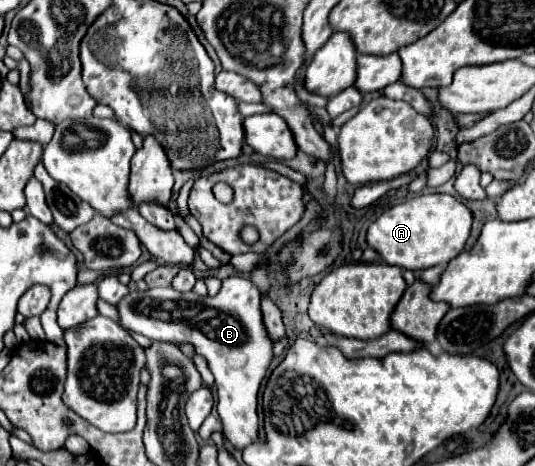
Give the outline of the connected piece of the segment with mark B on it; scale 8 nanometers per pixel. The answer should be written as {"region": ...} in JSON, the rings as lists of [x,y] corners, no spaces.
{"region":[[[230,275],[222,281],[222,289],[216,295],[194,295],[190,293],[180,293],[172,287],[154,287],[146,291],[130,291],[120,303],[120,319],[122,325],[142,333],[148,339],[160,339],[160,341],[170,341],[176,345],[190,343],[194,347],[194,355],[202,355],[208,361],[208,369],[212,371],[216,379],[216,389],[218,389],[218,415],[224,425],[224,437],[236,447],[244,449],[252,441],[256,441],[258,435],[258,415],[256,415],[256,395],[260,389],[260,381],[266,377],[266,371],[274,359],[274,341],[268,337],[268,331],[264,327],[264,317],[260,311],[260,301],[262,293],[260,289],[246,277],[240,275]]]}

